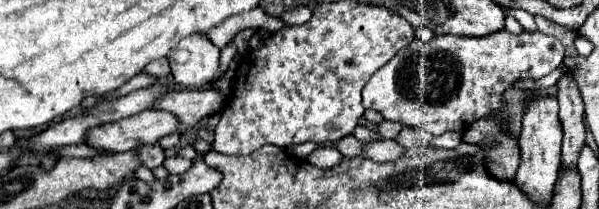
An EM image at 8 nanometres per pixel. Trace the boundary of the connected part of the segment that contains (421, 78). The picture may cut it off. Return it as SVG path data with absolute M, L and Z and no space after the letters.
M499 30L497 34L489 34L489 36L481 36L481 38L473 38L473 36L435 36L431 42L411 42L407 48L403 48L395 58L391 58L381 70L377 70L377 74L371 78L371 82L363 88L363 106L365 108L373 108L377 110L385 120L393 120L393 122L401 122L405 126L413 126L413 128L423 128L425 132L433 134L433 136L441 136L443 132L447 130L459 130L463 132L467 126L471 126L475 120L483 118L483 116L489 116L489 112L493 110L493 114L497 114L497 110L503 108L501 104L501 96L507 88L513 86L513 82L517 78L543 78L545 74L553 72L561 62L563 62L563 46L557 38L553 36L545 36L541 32L529 32L529 30L523 30L521 34L511 34L507 30Z

